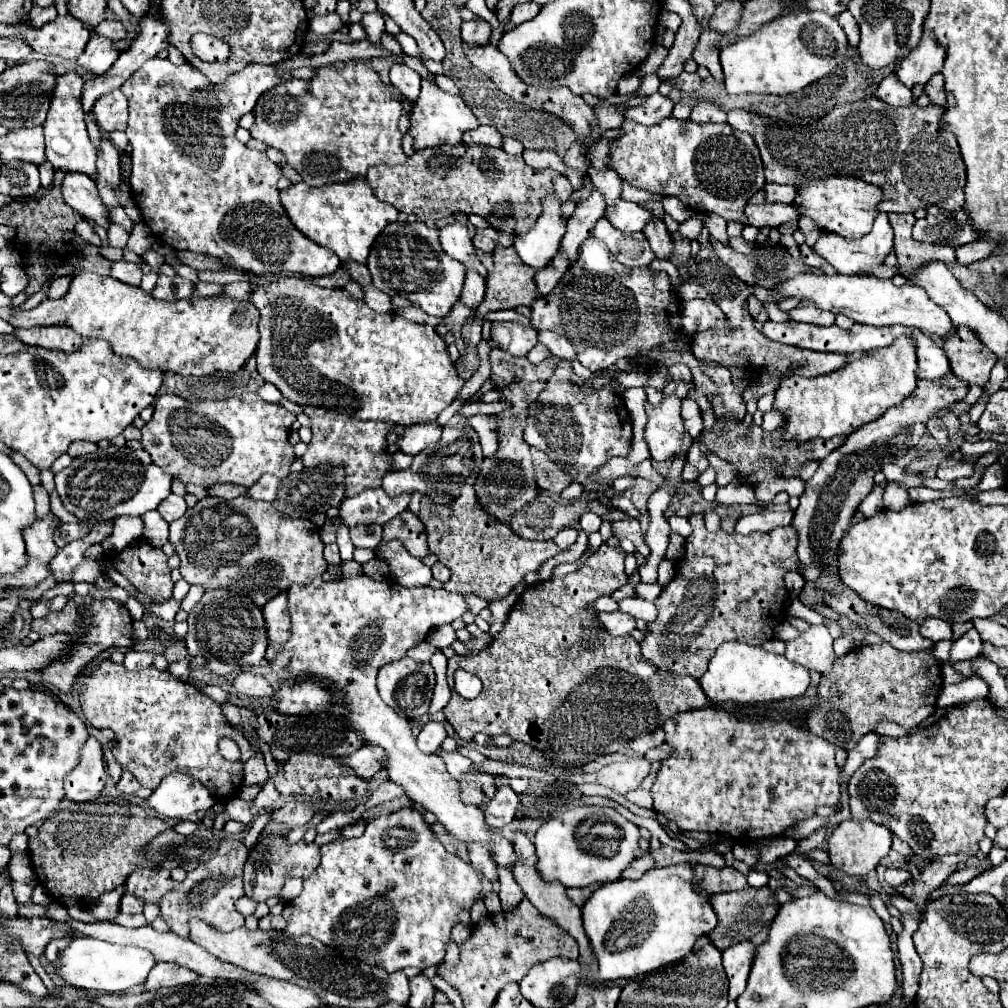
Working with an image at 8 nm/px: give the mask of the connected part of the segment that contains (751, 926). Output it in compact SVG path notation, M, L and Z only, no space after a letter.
M768 886L762 888L744 888L738 892L724 892L724 894L714 894L710 896L710 904L716 910L718 916L718 924L712 930L712 934L708 934L708 938L712 940L712 944L722 952L742 940L750 940L754 934L758 934L762 930L764 922L770 922L776 916L776 906L780 906L774 898L774 892Z

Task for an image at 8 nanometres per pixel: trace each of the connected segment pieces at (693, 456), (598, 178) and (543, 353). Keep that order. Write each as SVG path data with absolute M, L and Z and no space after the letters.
M694 442L692 444L692 448L690 448L690 452L688 452L688 460L700 470L700 472L704 472L704 468L708 466L708 460L706 460L706 456L702 454L702 452L698 452L700 448L698 448L698 444Z
M588 166L586 174L590 176L592 184L604 194L608 208L610 208L616 200L620 200L620 178L618 178L618 174L616 174L612 168L608 168L608 170L592 170L592 168Z
M538 342L538 344L530 350L530 354L528 354L526 358L528 358L532 364L538 364L538 362L542 362L542 360L548 358L548 356L550 356L550 350L548 350L544 344Z

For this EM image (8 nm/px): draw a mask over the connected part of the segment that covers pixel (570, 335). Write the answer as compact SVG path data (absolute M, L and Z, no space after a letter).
M588 238L580 248L578 262L568 268L552 294L538 298L532 304L530 322L536 330L554 330L566 336L574 344L580 364L588 370L604 370L622 356L632 360L646 360L648 352L664 342L688 340L688 336L680 328L680 300L676 294L672 294L668 274L652 272L648 266L628 268L620 264L606 248L606 244L602 244L598 238Z

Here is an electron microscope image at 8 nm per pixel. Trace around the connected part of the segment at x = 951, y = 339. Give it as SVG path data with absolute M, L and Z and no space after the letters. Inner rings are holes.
M958 326L956 332L946 338L942 348L950 360L950 370L956 378L964 380L970 386L986 386L990 370L996 364L996 354L988 350L984 342L980 342L974 330Z

